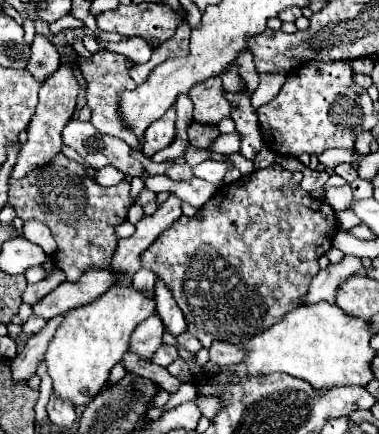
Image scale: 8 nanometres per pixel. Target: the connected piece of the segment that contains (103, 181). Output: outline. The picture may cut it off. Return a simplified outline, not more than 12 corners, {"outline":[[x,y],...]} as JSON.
{"outline":[[110,165],[95,169],[96,182],[106,187],[125,178]]}

